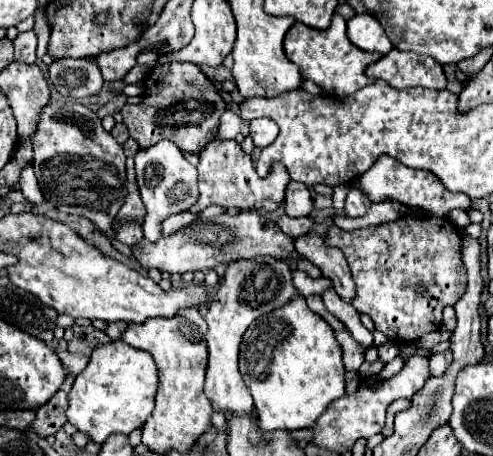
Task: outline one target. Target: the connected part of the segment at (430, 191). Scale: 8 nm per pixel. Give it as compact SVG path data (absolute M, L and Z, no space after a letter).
M382 155L370 167L368 173L364 173L360 179L356 179L354 187L360 189L372 203L398 201L398 203L404 203L406 207L422 209L430 217L446 217L454 209L468 211L470 203L472 203L472 199L468 199L468 195L464 195L464 193L450 193L450 191L446 191L442 187L442 183L430 171L404 167L400 161L396 161L396 159L388 157L388 155Z

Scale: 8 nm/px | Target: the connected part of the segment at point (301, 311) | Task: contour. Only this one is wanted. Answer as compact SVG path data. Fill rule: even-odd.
M304 297L256 319L248 327L240 343L238 365L244 383L252 391L262 431L312 427L324 409L344 395L342 349L330 325L308 309Z

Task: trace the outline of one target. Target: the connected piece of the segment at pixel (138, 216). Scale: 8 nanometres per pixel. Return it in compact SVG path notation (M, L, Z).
M130 193L118 213L118 219L136 219L136 221L142 221L146 215L144 211L144 203L140 199L140 193Z

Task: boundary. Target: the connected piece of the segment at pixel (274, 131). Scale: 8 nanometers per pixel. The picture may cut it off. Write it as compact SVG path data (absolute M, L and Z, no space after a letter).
M262 117L262 119L254 119L250 121L250 137L254 141L256 147L266 147L270 145L278 135L278 125L268 119L268 117Z

